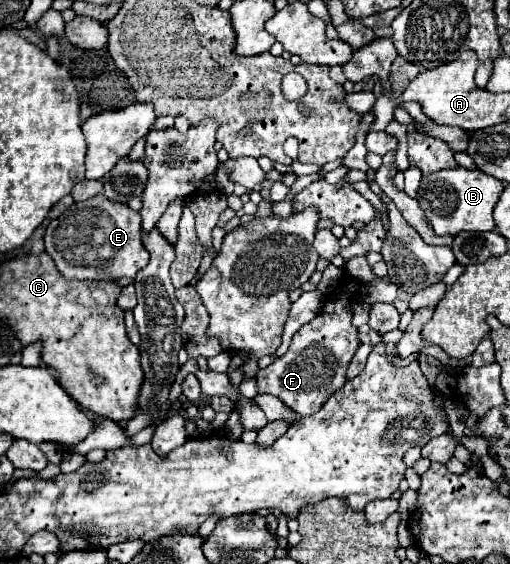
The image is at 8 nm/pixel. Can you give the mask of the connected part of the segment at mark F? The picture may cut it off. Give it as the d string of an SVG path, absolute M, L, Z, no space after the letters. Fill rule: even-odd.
M355 256L345 262L343 266L345 280L341 282L341 300L331 298L331 304L325 304L323 310L313 318L311 322L303 324L293 340L289 350L279 356L271 366L257 372L255 380L259 382L259 392L277 396L285 406L289 406L299 416L311 416L315 410L327 402L327 398L339 390L345 384L345 372L347 366L359 348L357 342L357 328L351 324L353 318L353 302L357 300L357 294L361 290L361 284L383 280L389 282L389 278L379 278L373 274L369 262L365 256Z

